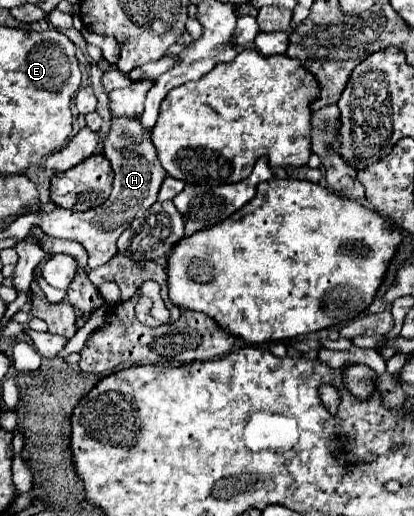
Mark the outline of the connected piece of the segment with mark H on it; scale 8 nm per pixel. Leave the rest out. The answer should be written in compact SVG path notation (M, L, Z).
M112 118L110 132L104 138L104 156L110 160L114 170L114 188L110 198L88 212L72 212L56 208L56 216L44 216L44 230L54 232L52 238L76 240L88 252L88 268L104 266L116 254L118 236L130 226L130 222L142 216L158 196L158 190L166 178L160 166L154 144L150 142L150 130L140 124L140 118Z

